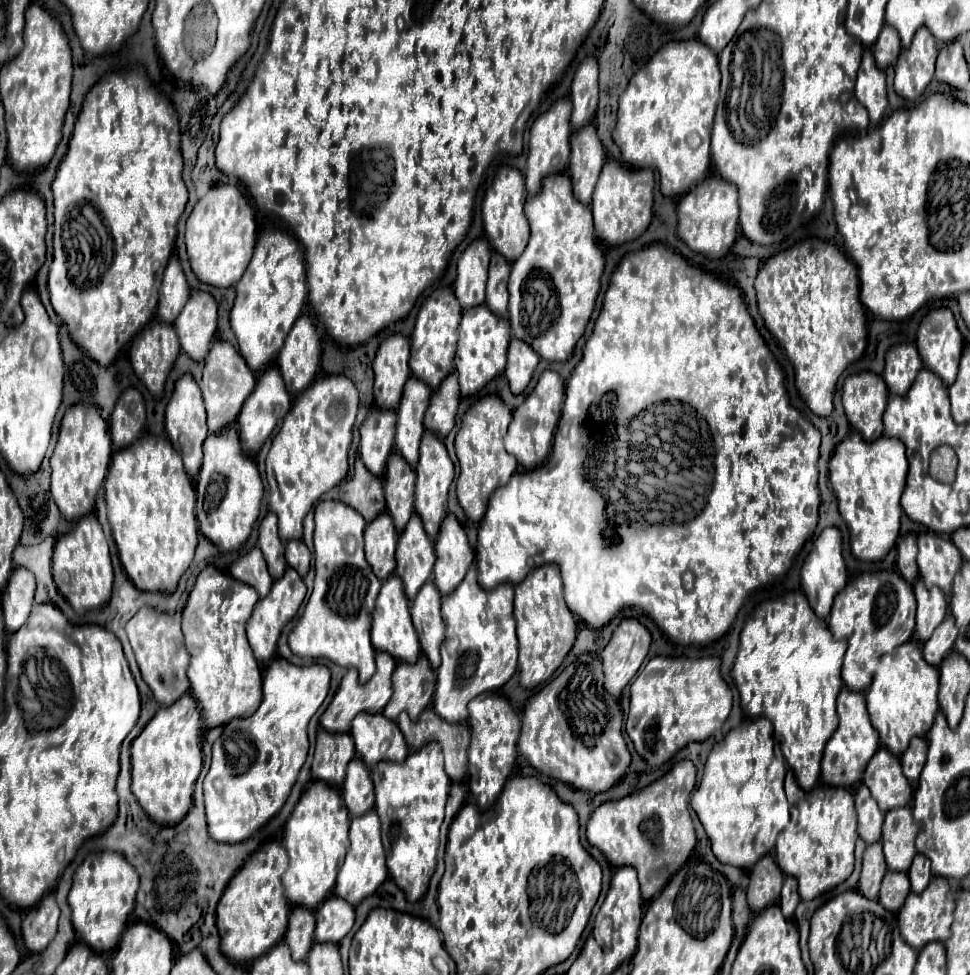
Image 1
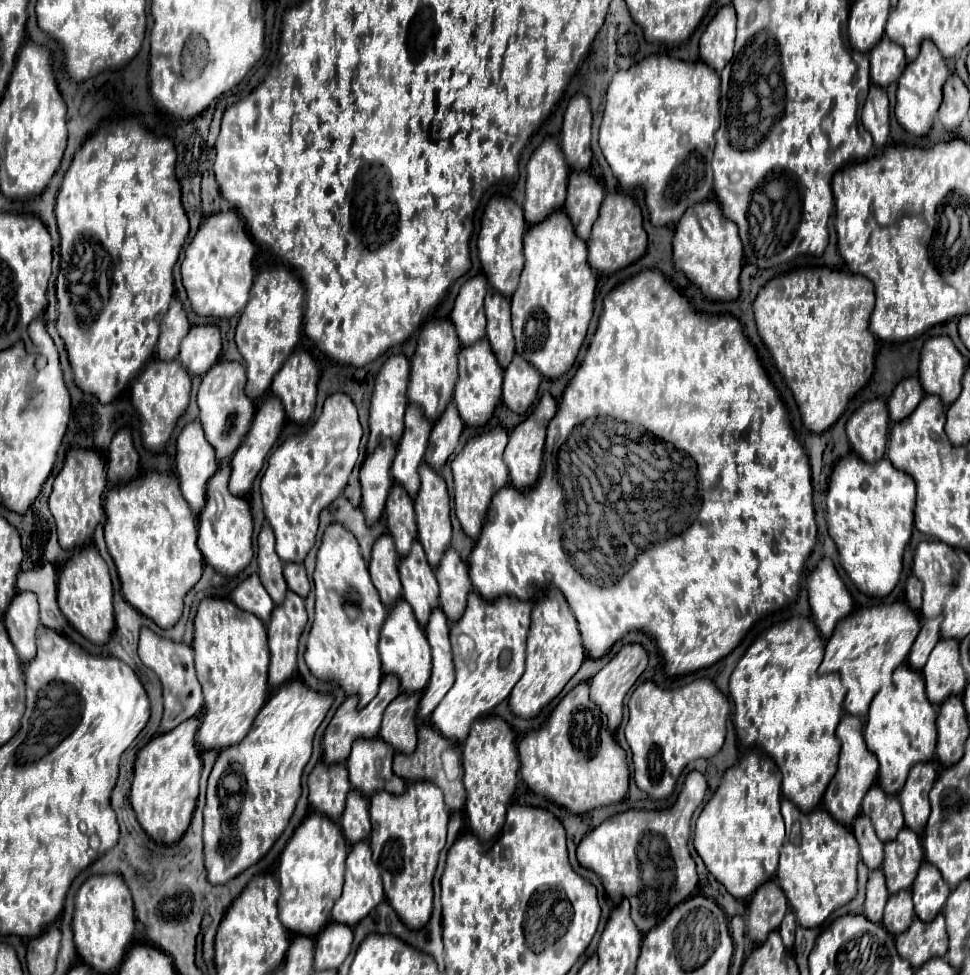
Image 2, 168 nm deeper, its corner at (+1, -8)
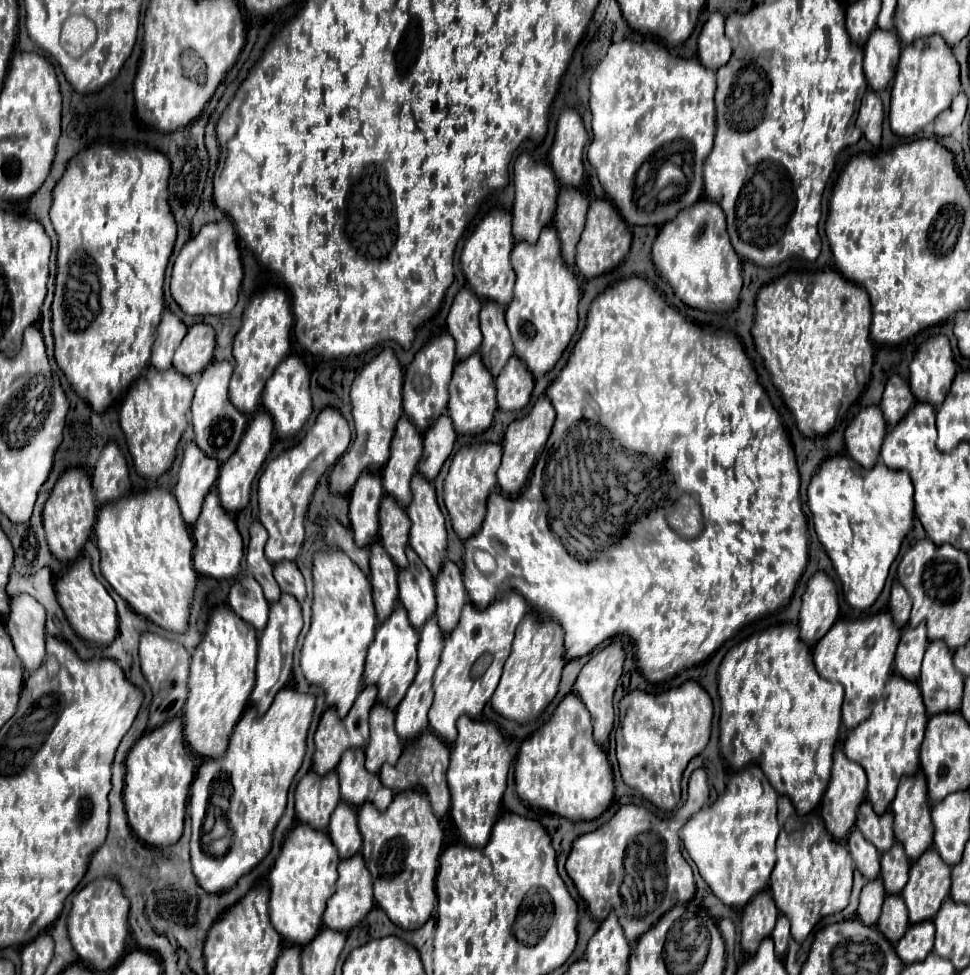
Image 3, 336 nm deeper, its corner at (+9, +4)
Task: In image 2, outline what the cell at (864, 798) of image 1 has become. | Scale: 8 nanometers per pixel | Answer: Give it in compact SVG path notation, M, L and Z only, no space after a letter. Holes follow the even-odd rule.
M860 815L852 825L852 833L856 835L856 841L860 845L860 855L866 867L870 871L880 869L882 859L884 859L884 843L876 837L870 819L866 815Z

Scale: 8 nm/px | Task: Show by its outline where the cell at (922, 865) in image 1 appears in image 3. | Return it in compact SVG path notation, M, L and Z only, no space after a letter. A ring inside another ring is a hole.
M928 847L910 865L910 879L902 889L912 923L932 919L950 893L950 867L940 859L934 847Z

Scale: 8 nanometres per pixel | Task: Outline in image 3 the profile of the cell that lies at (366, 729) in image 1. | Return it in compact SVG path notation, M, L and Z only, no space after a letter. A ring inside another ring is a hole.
M348 749L344 751L336 773L340 775L340 793L342 799L352 803L354 807L360 807L364 801L376 803L380 811L388 807L394 799L394 791L384 787L380 777L376 773L370 773L366 769L366 753L364 749Z

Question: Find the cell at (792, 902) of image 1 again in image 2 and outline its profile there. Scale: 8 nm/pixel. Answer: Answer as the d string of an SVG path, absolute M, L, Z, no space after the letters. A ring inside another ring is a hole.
M788 913L782 921L782 927L780 927L780 935L782 935L784 945L788 947L788 951L794 945L794 931L796 931L796 919L794 919L794 913Z

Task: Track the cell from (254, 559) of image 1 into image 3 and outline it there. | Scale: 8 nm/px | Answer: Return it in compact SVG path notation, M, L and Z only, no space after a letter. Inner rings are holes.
M246 575L242 581L234 583L228 593L228 605L236 615L240 615L244 621L248 621L256 631L264 629L264 623L268 621L268 601L262 593L260 583Z

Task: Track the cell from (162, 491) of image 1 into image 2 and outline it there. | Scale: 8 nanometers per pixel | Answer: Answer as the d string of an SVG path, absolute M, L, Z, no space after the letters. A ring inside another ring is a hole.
M146 473L130 483L110 489L104 501L104 511L106 511L106 525L104 525L106 545L108 553L116 563L124 599L142 615L152 619L158 627L162 629L174 627L182 617L186 593L200 581L204 569L204 559L196 545L198 537L196 519L192 517L192 511L180 493L178 479L172 475Z

